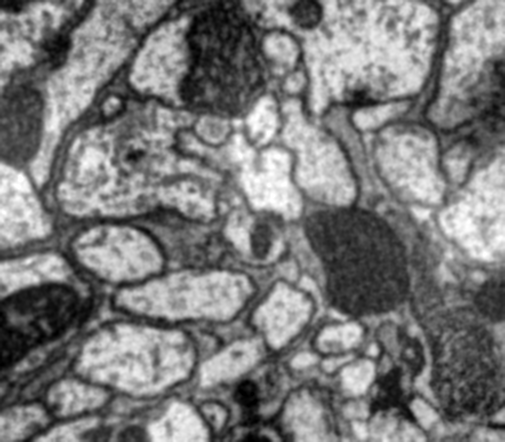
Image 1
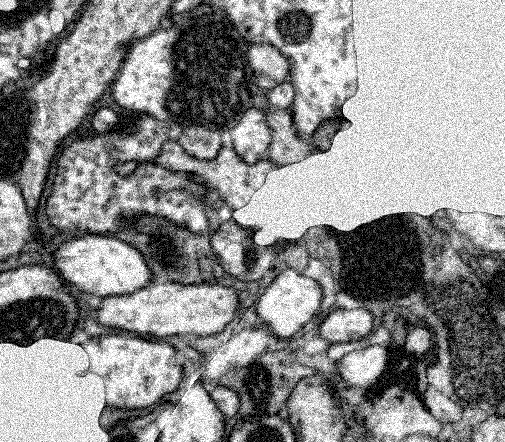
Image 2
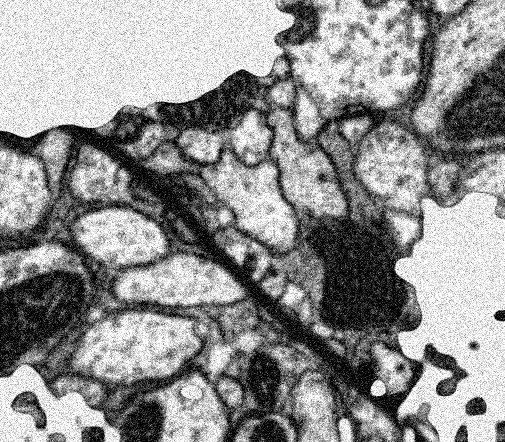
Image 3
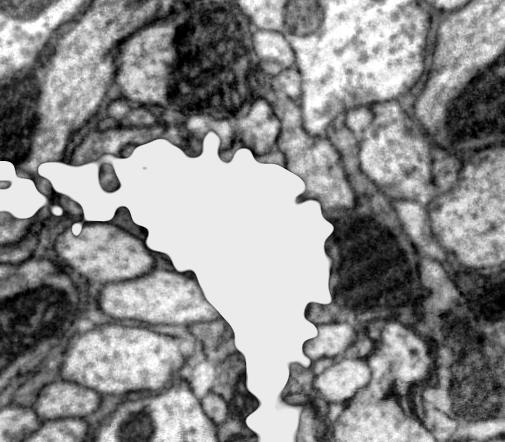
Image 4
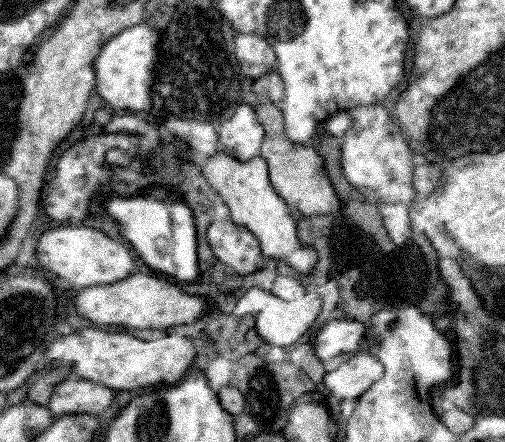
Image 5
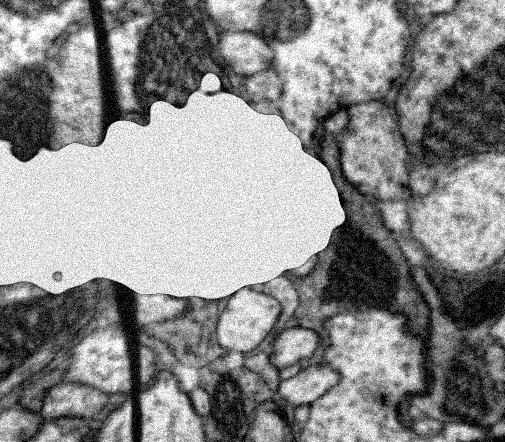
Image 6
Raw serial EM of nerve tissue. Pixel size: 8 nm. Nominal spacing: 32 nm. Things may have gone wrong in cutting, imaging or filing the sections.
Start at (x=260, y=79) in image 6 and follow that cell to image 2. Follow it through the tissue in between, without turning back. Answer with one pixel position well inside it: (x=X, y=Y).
(x=283, y=96)

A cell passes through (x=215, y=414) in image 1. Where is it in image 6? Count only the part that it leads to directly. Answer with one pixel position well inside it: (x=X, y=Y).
(x=199, y=398)

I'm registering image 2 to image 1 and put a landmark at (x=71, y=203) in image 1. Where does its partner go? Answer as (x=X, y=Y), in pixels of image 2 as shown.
(x=61, y=216)

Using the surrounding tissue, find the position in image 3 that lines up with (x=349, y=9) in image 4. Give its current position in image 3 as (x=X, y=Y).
(x=343, y=17)

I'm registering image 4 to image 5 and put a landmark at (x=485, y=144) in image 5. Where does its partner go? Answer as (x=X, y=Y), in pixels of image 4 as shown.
(x=501, y=140)

